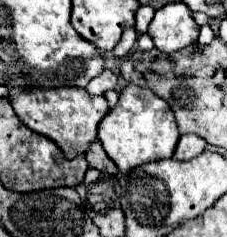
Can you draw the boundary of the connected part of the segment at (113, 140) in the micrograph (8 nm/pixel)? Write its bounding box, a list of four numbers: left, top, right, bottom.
[97,85,179,173]

